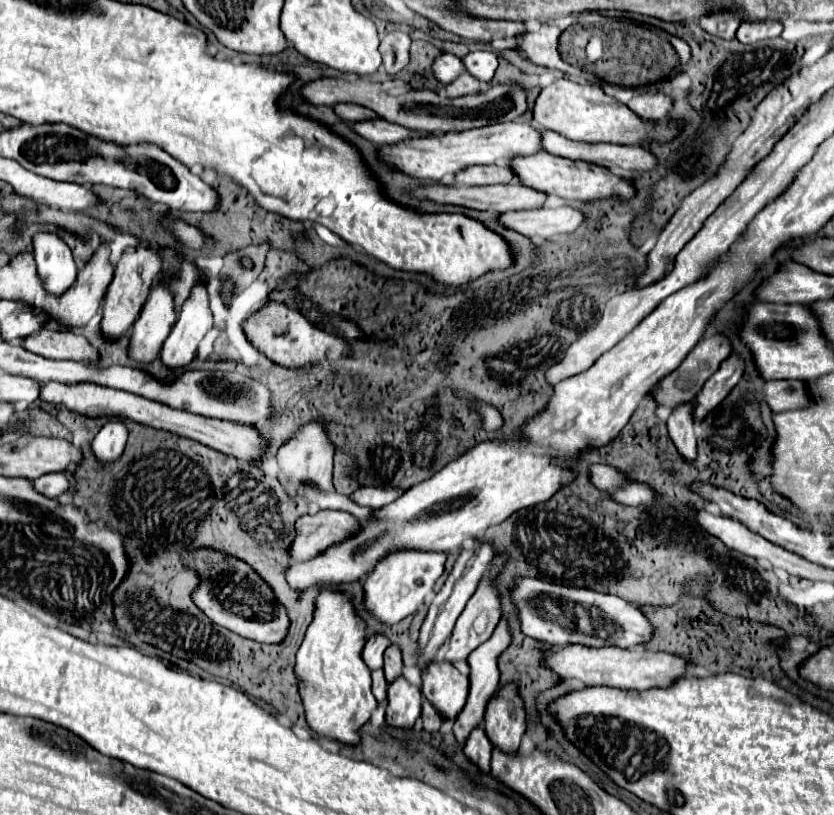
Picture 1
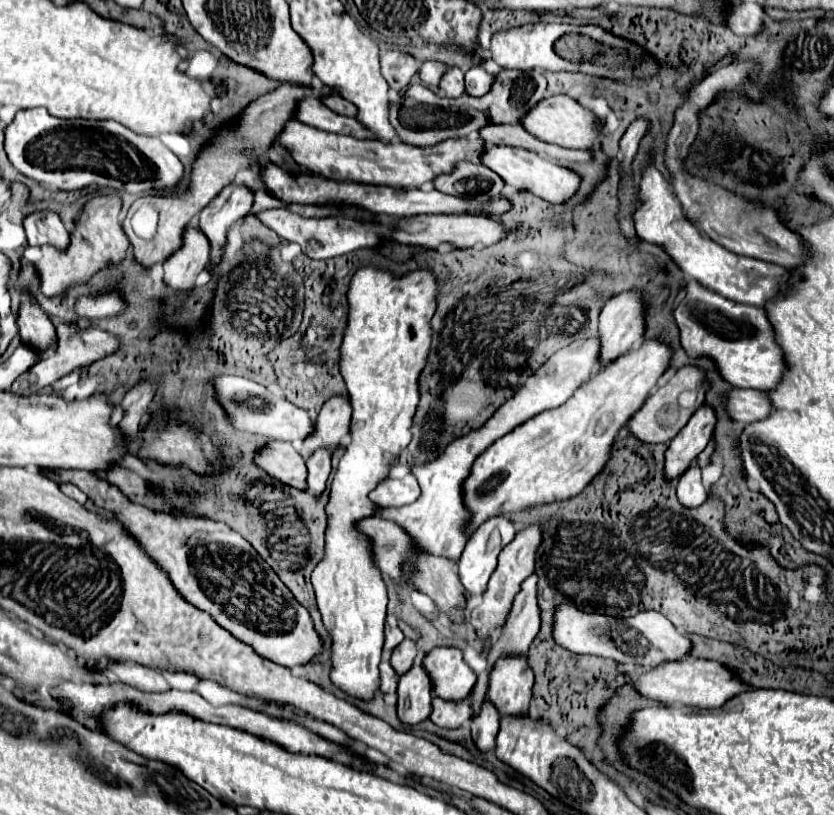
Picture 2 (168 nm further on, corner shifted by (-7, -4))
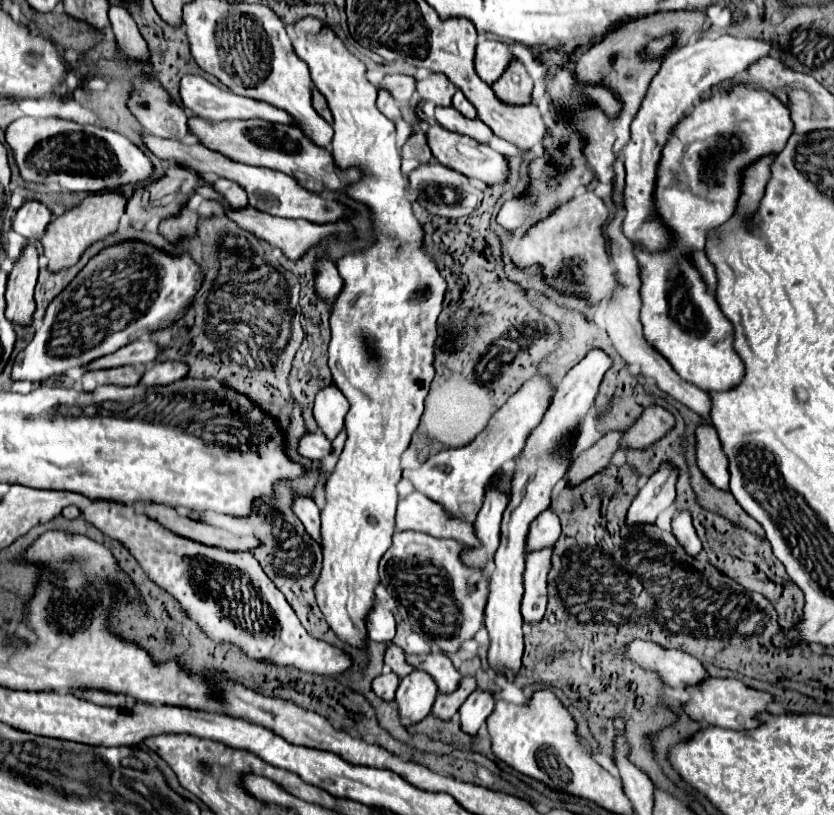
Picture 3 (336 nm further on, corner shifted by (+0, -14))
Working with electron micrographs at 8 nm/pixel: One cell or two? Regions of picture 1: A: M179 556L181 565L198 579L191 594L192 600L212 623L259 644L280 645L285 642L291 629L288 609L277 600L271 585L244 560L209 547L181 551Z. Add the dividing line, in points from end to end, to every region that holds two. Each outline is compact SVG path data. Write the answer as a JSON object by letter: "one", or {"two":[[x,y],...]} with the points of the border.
{"A":"one"}

